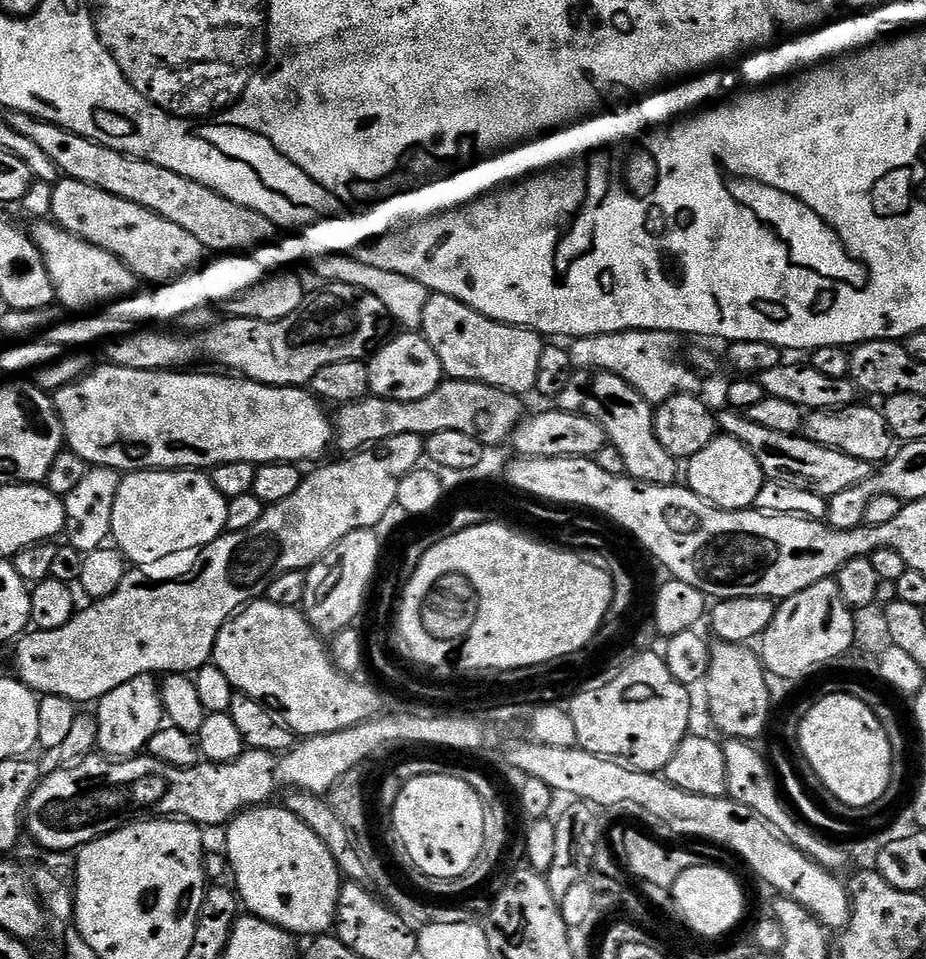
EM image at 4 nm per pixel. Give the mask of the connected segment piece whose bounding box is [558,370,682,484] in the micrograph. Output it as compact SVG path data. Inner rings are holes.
M576 370L573 371L572 377L570 378L570 382L566 385L566 390L562 390L562 394L558 398L558 408L559 411L562 412L573 412L574 414L578 414L579 416L588 416L594 422L598 422L598 426L602 426L602 430L608 436L608 444L611 447L616 448L618 450L618 454L622 454L622 462L626 462L626 473L631 476L634 480L639 480L642 484L676 484L678 478L676 475L681 475L682 468L681 465L675 460L675 458L669 454L666 450L666 446L662 446L662 442L658 442L658 434L654 434L654 408L653 405L648 403L646 398L642 398L642 394L638 394L638 390L634 390L634 386L630 386L630 382L626 382L620 376L616 376L612 372L601 372L599 370L596 371L588 371L588 370Z

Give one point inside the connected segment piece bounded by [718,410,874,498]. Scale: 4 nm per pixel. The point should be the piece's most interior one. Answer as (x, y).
(792, 459)

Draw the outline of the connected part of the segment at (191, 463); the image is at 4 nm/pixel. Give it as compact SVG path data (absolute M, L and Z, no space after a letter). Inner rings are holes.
M101 363L101 368L93 367L91 371L80 377L75 384L67 384L55 389L54 403L56 413L64 427L64 438L67 451L78 454L89 466L97 468L115 468L121 474L130 472L143 472L145 470L211 470L226 462L250 462L257 466L262 464L295 464L303 465L303 460L316 460L328 444L334 440L334 424L324 413L325 405L311 391L303 387L275 388L272 384L259 384L236 374L220 374L224 376L207 376L204 372L196 370L161 370L147 372L146 370L130 370L120 368L117 364Z

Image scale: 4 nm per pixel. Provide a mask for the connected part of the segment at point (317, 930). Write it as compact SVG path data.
M261 806L245 808L237 812L226 825L224 840L228 843L226 864L229 869L236 871L235 891L242 901L243 907L251 915L260 920L270 922L282 930L292 933L293 937L308 936L315 938L327 933L336 923L336 907L338 894L342 883L342 873L330 850L293 812L283 806Z

